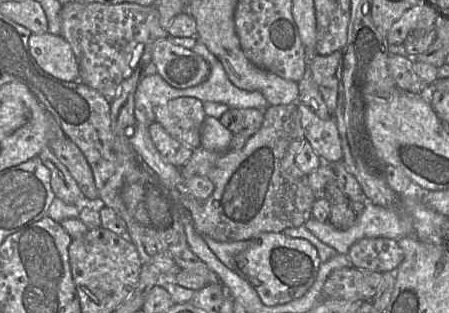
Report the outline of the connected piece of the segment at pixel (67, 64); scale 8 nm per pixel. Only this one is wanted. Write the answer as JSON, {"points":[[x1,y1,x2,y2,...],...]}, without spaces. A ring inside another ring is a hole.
{"points":[[32,33,29,47,40,68,48,74,67,82,79,80,79,63,72,47,61,35]]}

